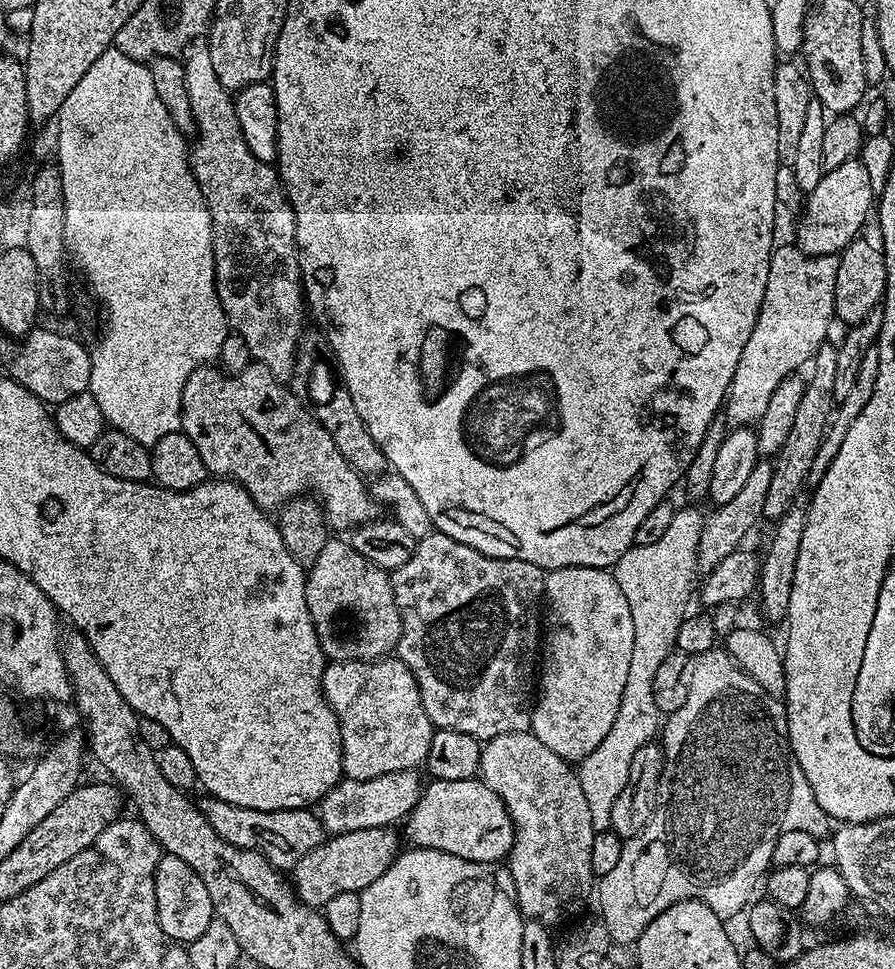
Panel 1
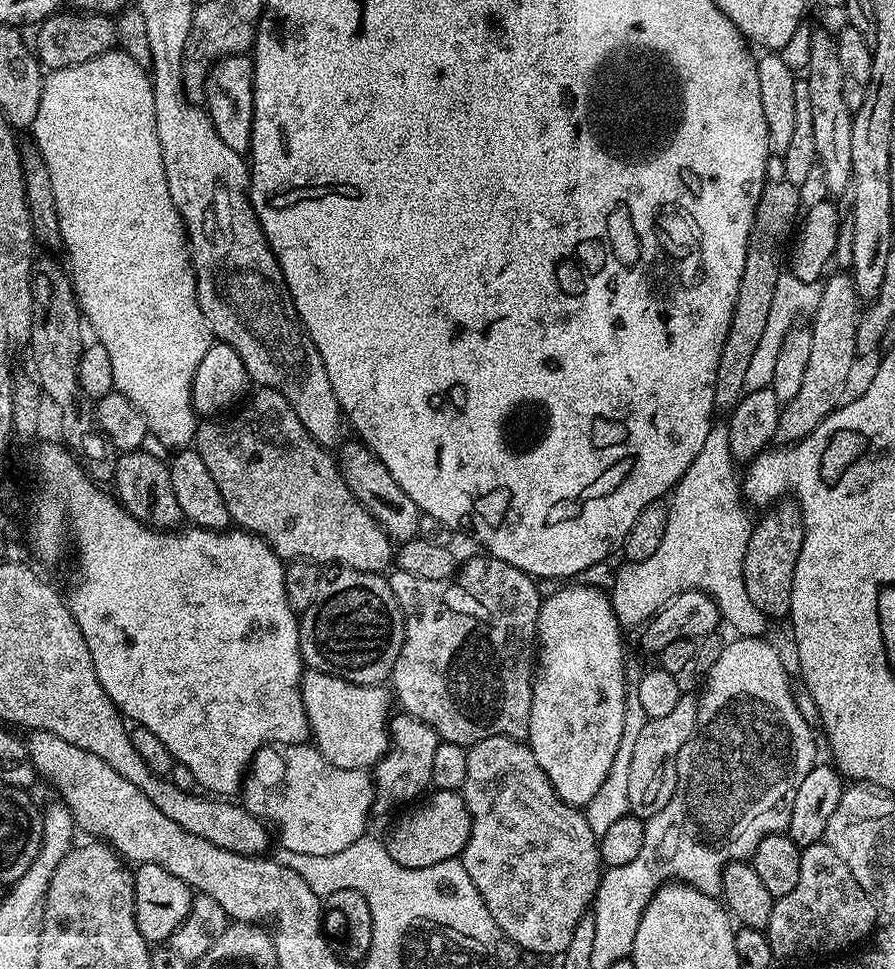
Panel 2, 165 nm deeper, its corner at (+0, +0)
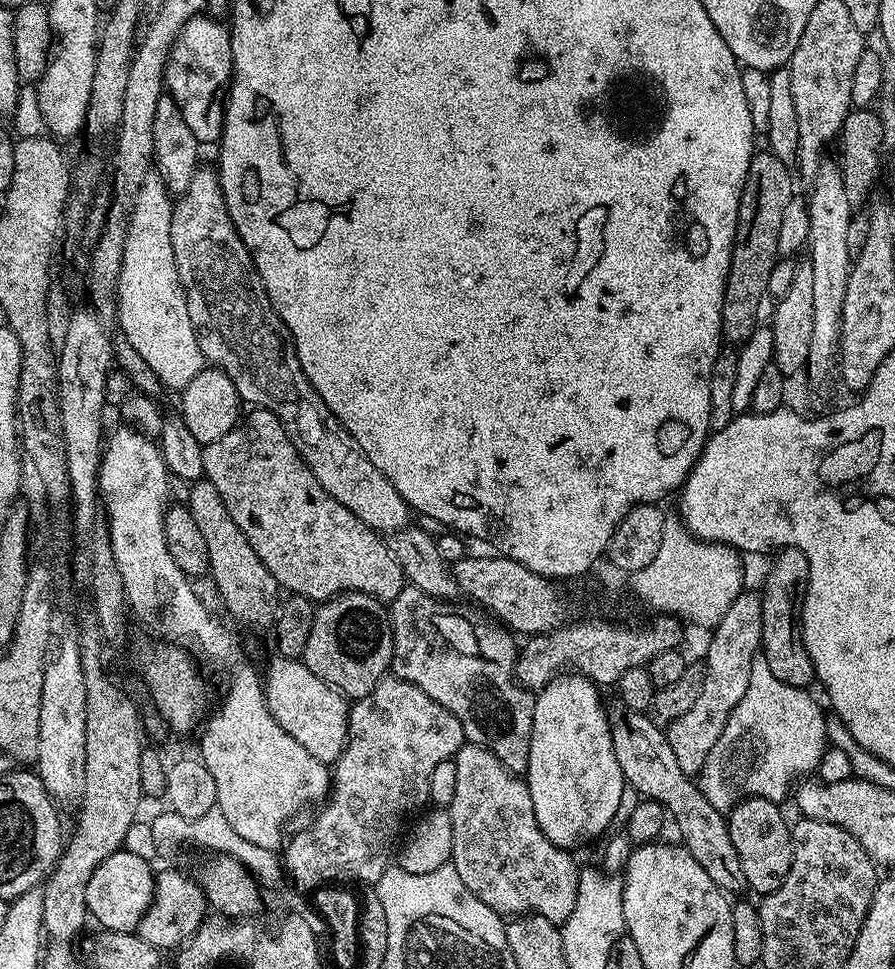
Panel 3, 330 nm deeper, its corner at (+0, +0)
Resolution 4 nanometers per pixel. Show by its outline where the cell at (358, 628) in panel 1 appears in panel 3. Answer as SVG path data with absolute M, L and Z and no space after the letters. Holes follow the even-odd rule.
M341 592L339 596L323 601L313 614L313 626L307 639L302 657L304 664L322 682L334 686L349 701L355 702L366 698L370 690L379 680L389 675L394 654L394 638L392 637L392 618L385 601L361 592Z

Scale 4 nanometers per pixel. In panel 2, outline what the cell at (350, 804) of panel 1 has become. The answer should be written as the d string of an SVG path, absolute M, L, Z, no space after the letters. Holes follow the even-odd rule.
M311 743L292 744L284 756L268 751L262 747L252 757L250 774L245 775L242 785L242 806L271 825L288 854L338 854L369 831L368 815L374 812L376 786L365 769L334 766Z

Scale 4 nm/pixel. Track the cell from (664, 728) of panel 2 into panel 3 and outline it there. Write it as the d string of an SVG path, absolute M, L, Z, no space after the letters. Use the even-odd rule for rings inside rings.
M745 590L734 598L730 610L718 626L711 629L712 641L708 644L708 660L703 661L704 681L702 682L702 694L686 714L682 714L677 720L667 725L670 750L678 758L678 766L687 776L695 777L702 770L706 762L706 754L714 750L714 742L722 734L726 726L726 718L730 718L730 710L738 706L742 694L746 694L746 686L750 686L750 670L757 653L760 652L760 639L762 638L762 606L760 597L754 591Z

